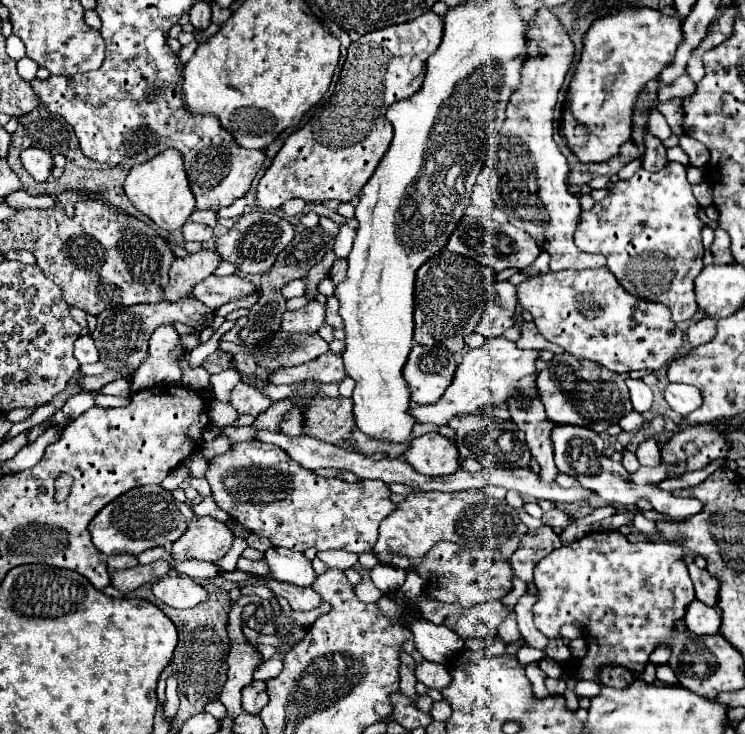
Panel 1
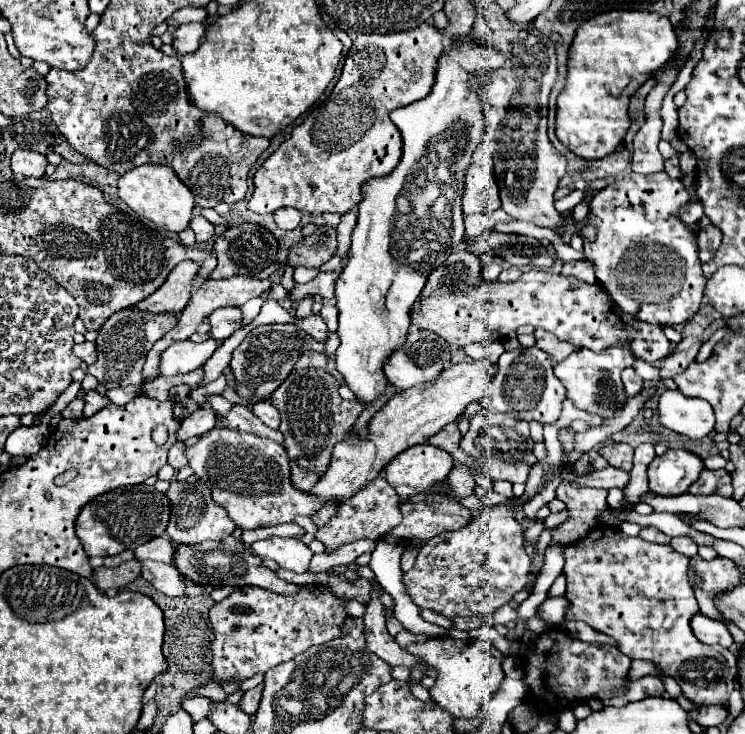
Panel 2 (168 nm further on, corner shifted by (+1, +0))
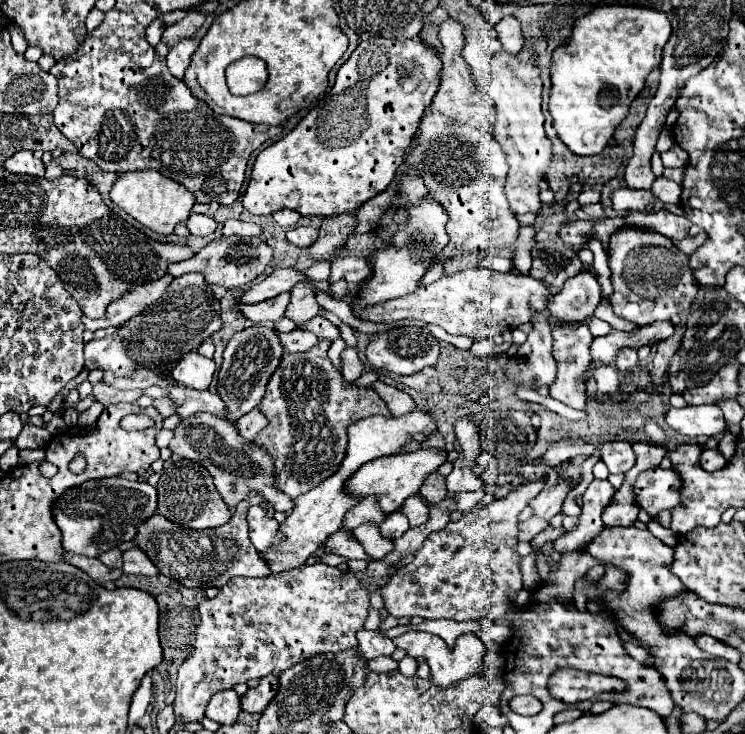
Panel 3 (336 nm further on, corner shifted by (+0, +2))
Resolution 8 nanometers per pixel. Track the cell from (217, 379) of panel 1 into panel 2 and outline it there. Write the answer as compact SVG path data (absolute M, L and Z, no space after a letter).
M197 408L191 416L187 416L181 422L181 428L177 430L177 438L187 440L191 436L205 434L207 428L215 428L215 426L217 426L217 412L213 408Z

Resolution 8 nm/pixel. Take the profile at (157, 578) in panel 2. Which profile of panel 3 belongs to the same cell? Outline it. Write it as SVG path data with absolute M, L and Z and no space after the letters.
M130 548L122 556L124 560L124 574L142 574L142 576L156 576L158 570L152 564L152 560L140 550L140 548Z

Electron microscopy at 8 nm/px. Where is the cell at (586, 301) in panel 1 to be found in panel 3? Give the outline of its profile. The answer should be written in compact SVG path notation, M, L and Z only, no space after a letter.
M470 268L460 270L456 274L444 276L434 284L420 286L412 294L402 298L394 298L376 306L366 308L358 320L368 322L396 322L396 320L422 320L428 324L436 324L454 336L470 336L470 338L494 338L496 334L506 332L508 328L516 328L522 322L530 322L536 312L546 312L548 304L548 288L544 282L534 280L532 276L514 276L510 272L502 274L488 268Z

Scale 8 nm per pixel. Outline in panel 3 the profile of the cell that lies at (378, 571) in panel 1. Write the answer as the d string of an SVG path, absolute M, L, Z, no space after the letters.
M398 510L398 512L386 516L386 520L380 524L380 534L388 540L394 540L394 538L400 538L408 528L410 528L408 518Z

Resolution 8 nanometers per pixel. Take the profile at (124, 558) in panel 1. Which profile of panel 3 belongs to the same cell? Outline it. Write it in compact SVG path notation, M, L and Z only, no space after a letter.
M112 548L112 550L104 552L104 554L100 554L98 560L102 564L106 564L108 568L120 568L122 566L122 552L118 548Z

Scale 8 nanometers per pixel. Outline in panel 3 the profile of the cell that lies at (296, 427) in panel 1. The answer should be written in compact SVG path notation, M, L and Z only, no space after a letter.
M254 408L254 410L248 412L246 416L238 418L238 420L234 422L234 426L236 426L238 434L244 436L244 440L252 442L252 440L260 434L260 430L266 426L266 416L262 416L262 412L260 412L258 408Z

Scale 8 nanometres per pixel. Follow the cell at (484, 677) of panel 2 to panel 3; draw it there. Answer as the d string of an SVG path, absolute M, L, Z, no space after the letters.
M408 630L402 636L394 638L394 644L398 648L404 648L410 656L424 656L428 666L432 668L432 682L446 688L458 680L464 680L472 674L482 672L482 658L484 658L484 644L476 634L460 634L454 642L454 646L448 646L442 638L428 634L428 632L418 632L418 630Z

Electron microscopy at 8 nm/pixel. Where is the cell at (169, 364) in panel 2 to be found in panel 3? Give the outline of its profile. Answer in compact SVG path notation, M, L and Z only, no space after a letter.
M196 350L188 352L172 370L174 380L194 390L208 390L214 376L214 360L200 356Z

